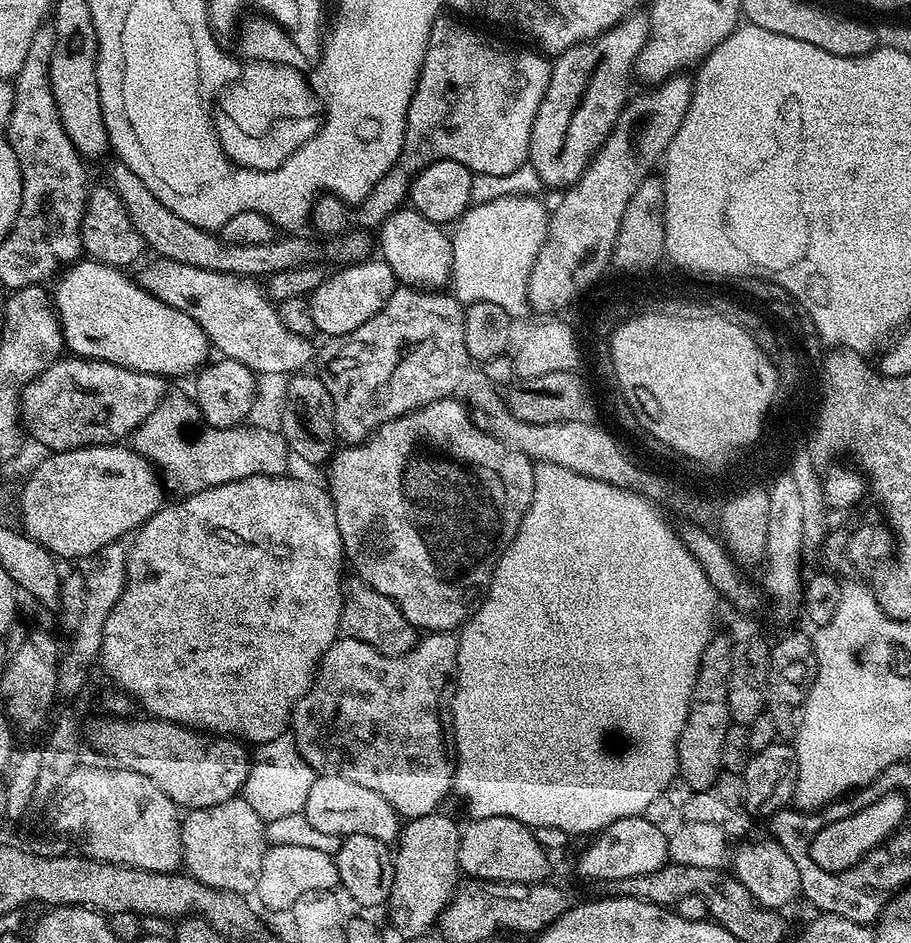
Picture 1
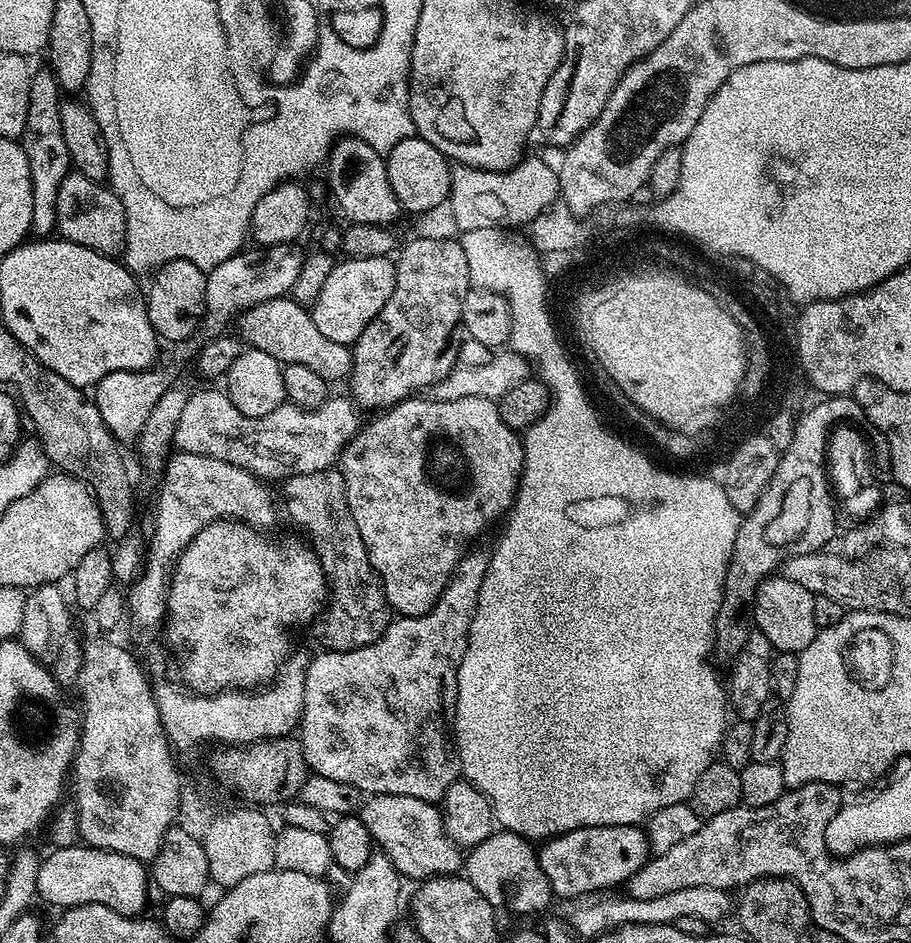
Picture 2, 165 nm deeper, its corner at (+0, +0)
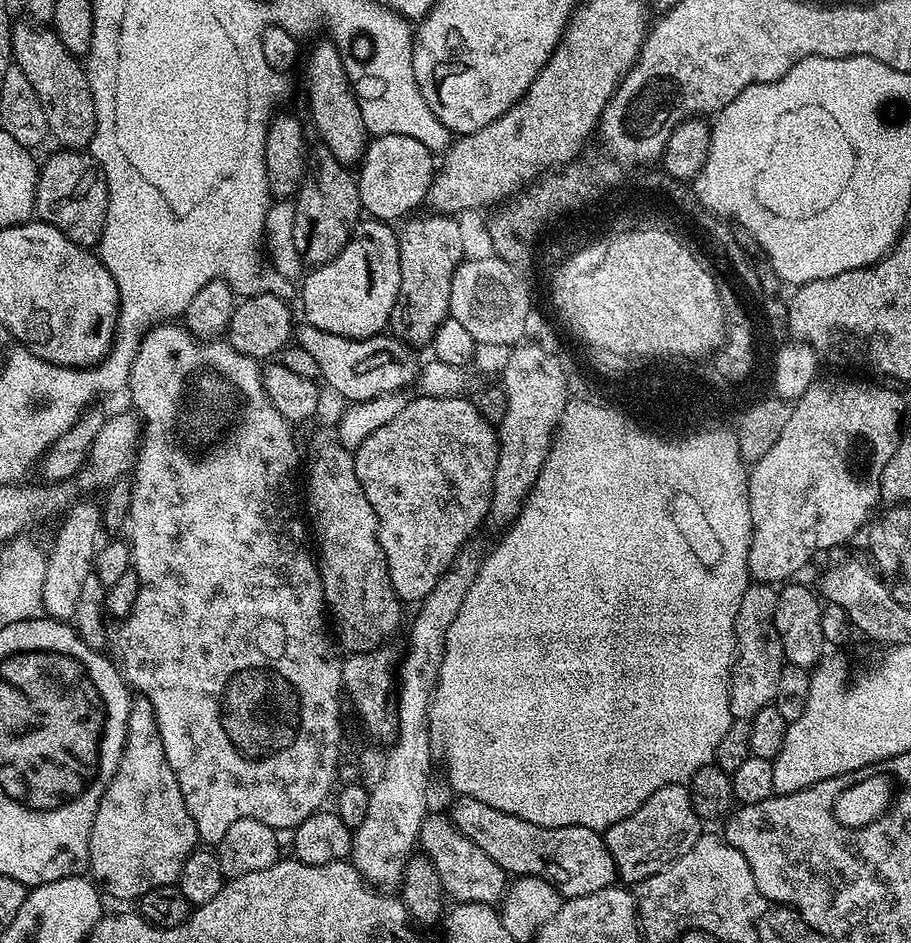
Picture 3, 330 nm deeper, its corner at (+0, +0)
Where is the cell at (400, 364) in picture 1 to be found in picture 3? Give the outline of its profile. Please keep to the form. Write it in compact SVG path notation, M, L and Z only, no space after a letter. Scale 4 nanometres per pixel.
M413 215L403 225L405 228L399 229L398 232L400 285L390 321L391 331L416 350L420 350L423 344L424 347L431 345L438 326L442 326L442 322L448 319L450 282L454 282L454 270L466 259L464 232L460 229L459 219L456 216L420 215Z

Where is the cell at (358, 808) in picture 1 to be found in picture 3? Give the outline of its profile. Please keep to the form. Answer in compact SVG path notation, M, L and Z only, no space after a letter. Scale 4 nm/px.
M447 815L425 816L420 827L418 844L423 855L428 856L430 862L434 862L434 870L438 872L445 893L451 899L453 896L453 901L493 906L503 901L510 883L509 877L500 869L498 862L486 858L484 851L479 846L474 846L474 842L470 842L470 838L466 838L466 834L462 834Z

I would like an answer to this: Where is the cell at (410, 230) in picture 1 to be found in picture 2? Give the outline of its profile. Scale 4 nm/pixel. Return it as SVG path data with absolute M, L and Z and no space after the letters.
M346 135L339 137L328 154L327 168L326 184L330 189L330 196L332 192L337 206L344 211L345 221L392 226L402 216L398 198L394 198L394 190L390 190L387 159L381 152L374 150L374 146L362 142L362 138Z

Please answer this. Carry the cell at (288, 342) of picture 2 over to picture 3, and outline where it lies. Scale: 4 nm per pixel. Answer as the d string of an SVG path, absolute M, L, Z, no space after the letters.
M307 322L301 323L301 325L301 328L299 325L295 329L295 343L318 361L320 380L325 385L328 383L338 395L345 396L345 401L355 402L378 398L387 392L398 392L407 389L407 384L415 385L417 383L421 370L421 365L416 364L417 353L407 343L397 339L395 335L381 334L379 336L369 336L367 340L351 340L345 336L330 334L326 330L318 330L318 326Z

